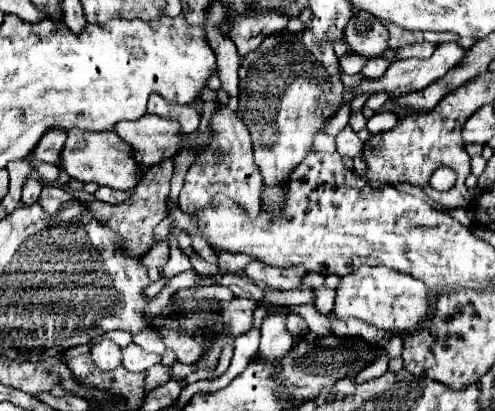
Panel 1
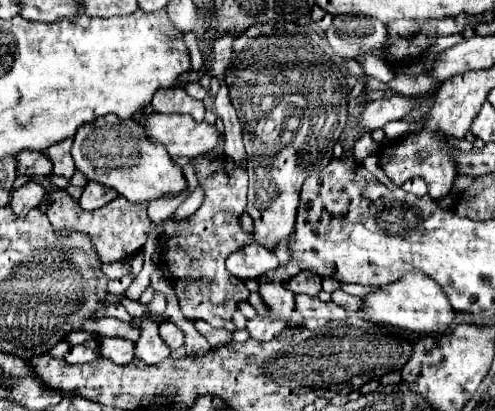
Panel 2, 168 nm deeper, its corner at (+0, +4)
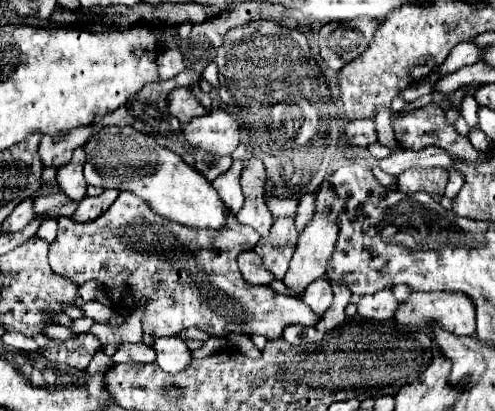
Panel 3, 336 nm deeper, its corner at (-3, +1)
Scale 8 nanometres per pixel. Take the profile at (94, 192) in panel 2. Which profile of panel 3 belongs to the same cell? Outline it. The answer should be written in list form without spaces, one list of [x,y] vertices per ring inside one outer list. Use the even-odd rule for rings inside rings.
[[[105,189],[105,191],[103,191],[101,195],[97,195],[97,197],[85,197],[85,199],[79,203],[77,211],[73,213],[73,219],[79,221],[79,223],[97,219],[99,215],[103,215],[103,213],[113,205],[113,201],[117,199],[117,195],[119,195],[117,189]]]

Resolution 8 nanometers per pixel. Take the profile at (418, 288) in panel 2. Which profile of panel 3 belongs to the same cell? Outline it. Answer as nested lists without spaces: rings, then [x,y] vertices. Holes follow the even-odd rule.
[[[439,291],[439,293],[411,293],[407,299],[403,299],[395,311],[395,321],[401,325],[415,325],[415,327],[429,327],[435,323],[437,327],[451,331],[453,335],[473,335],[475,333],[475,309],[471,307],[471,301],[465,295]]]

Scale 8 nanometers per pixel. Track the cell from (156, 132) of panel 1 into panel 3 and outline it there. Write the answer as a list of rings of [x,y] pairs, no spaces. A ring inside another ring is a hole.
[[[211,111],[181,129],[193,149],[203,149],[211,155],[231,155],[239,145],[239,131],[239,123],[227,111]]]

